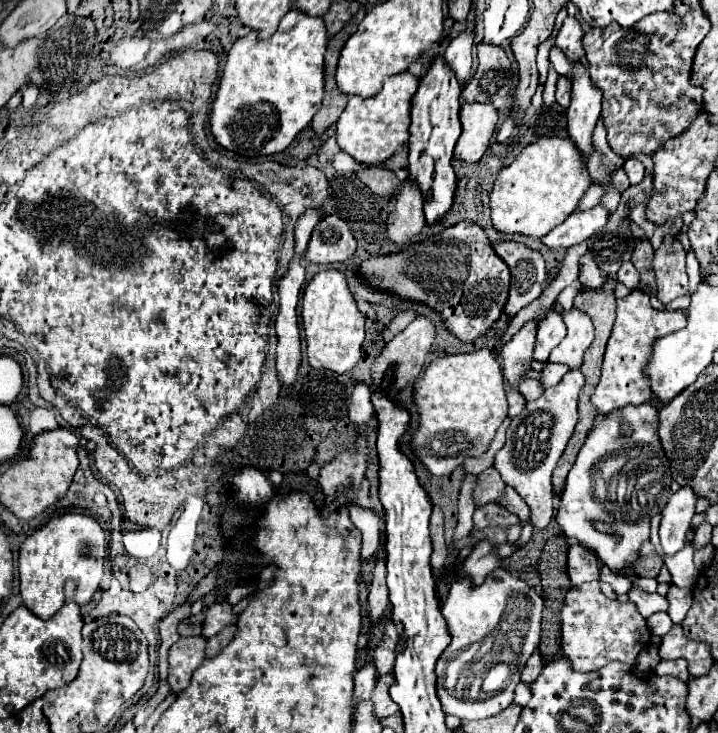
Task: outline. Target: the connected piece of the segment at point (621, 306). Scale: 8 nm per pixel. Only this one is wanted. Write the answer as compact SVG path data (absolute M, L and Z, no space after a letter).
M632 291L624 299L618 299L614 329L606 345L602 377L592 395L592 403L596 405L596 409L608 415L616 407L622 407L628 403L640 405L648 401L652 397L652 390L650 380L644 374L643 369L652 353L652 346L656 339L666 337L668 333L674 333L676 329L682 329L684 325L686 325L686 317L680 309L658 311L650 305L650 297L642 291Z

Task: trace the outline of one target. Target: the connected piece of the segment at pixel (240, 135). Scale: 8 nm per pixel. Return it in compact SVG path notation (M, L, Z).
M292 9L280 21L278 31L270 39L258 39L256 31L238 39L228 53L228 63L222 71L220 87L212 105L210 125L216 141L242 157L254 159L284 151L294 137L312 121L324 99L324 53L328 31L322 17L312 17Z

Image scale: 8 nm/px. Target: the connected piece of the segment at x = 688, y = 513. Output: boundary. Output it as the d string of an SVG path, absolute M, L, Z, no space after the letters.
M684 487L670 495L660 521L660 541L666 555L674 555L684 547L686 533L690 531L690 523L696 513L696 501L696 493Z

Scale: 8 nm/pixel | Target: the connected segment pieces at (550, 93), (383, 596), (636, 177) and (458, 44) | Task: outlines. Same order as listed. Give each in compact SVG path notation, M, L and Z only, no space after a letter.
M550 65L548 79L546 79L546 85L544 85L544 103L546 103L546 105L552 105L552 101L554 101L554 87L556 87L556 81L558 81L558 73L556 73L554 67Z
M384 551L378 555L378 565L374 569L374 579L368 589L368 611L370 621L378 621L388 607L388 587L386 587L386 567L384 567Z
M634 157L626 159L624 171L626 171L626 175L628 175L628 179L630 179L632 185L638 185L644 179L644 165L638 159L634 159Z
M460 33L456 39L450 41L444 59L456 79L460 83L466 83L470 79L470 69L472 69L472 43L474 43L474 33Z

